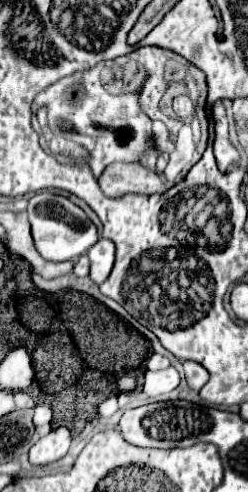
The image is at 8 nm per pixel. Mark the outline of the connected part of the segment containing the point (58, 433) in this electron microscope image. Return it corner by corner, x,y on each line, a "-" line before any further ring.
60,426
52,430
48,436
40,438
30,448
30,462
32,464
50,464
60,460
70,448
70,430

